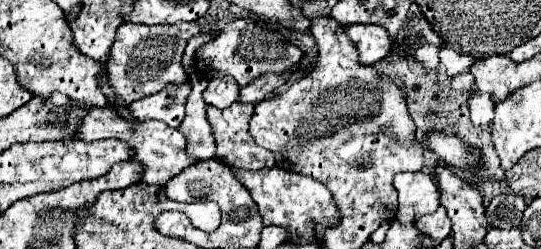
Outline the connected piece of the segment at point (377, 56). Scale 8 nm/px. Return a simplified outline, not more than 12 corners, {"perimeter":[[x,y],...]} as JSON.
{"perimeter":[[353,24],[345,32],[361,62],[377,64],[391,54],[381,26]]}

